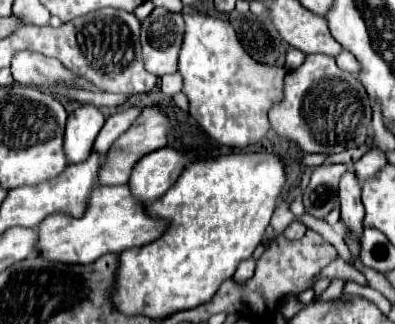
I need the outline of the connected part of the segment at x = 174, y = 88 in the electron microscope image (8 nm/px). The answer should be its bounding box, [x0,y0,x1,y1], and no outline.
[160,73,182,97]

